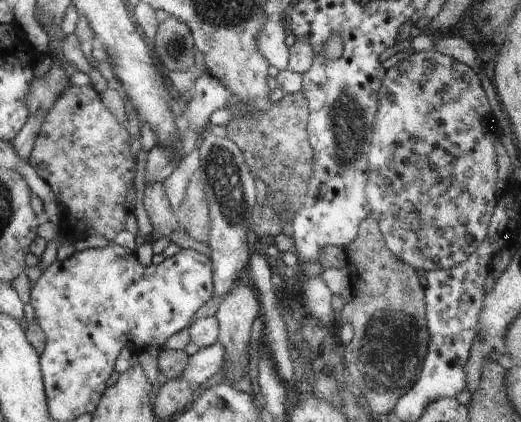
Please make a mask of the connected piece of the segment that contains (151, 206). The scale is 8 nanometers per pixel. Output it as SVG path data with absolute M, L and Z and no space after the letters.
M160 182L154 184L146 183L144 191L144 209L150 218L154 228L153 232L160 236L169 236L173 230L178 228L179 221L169 205L163 186Z

